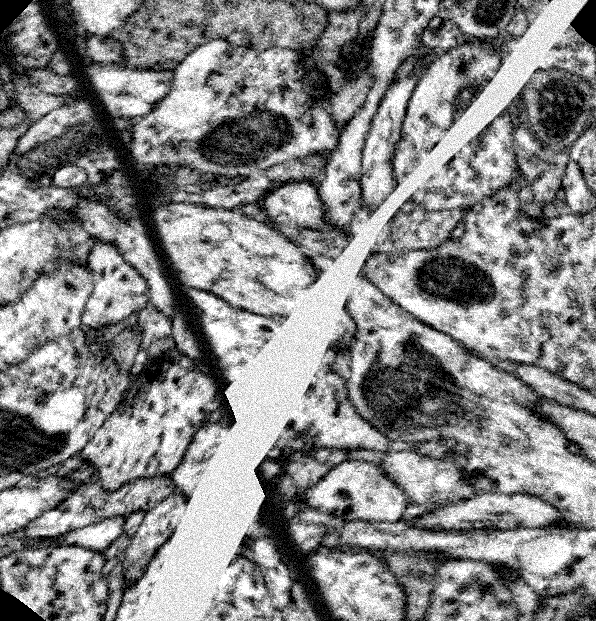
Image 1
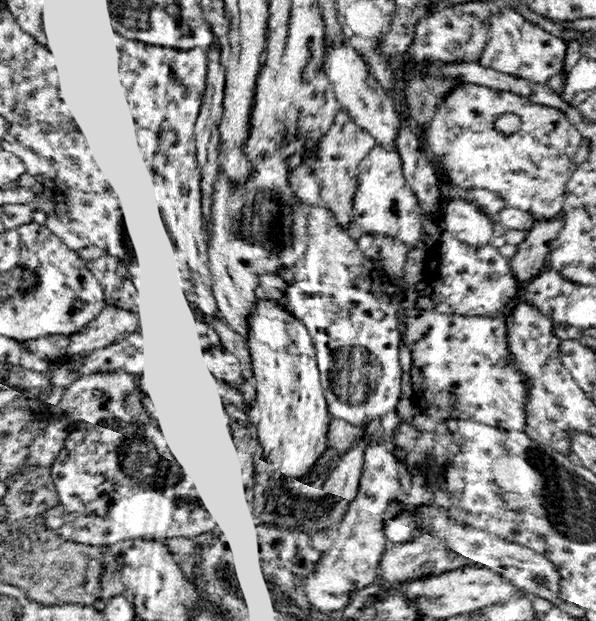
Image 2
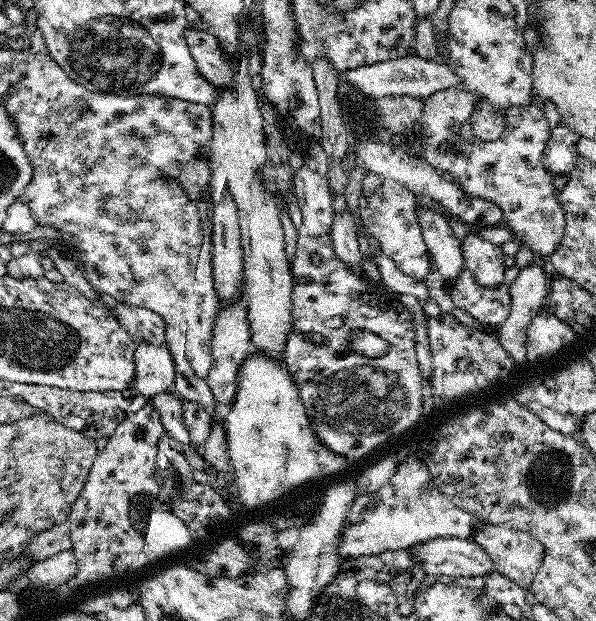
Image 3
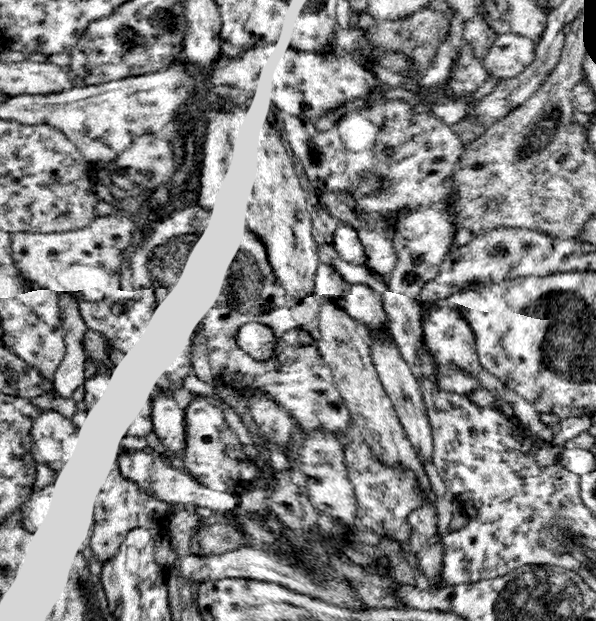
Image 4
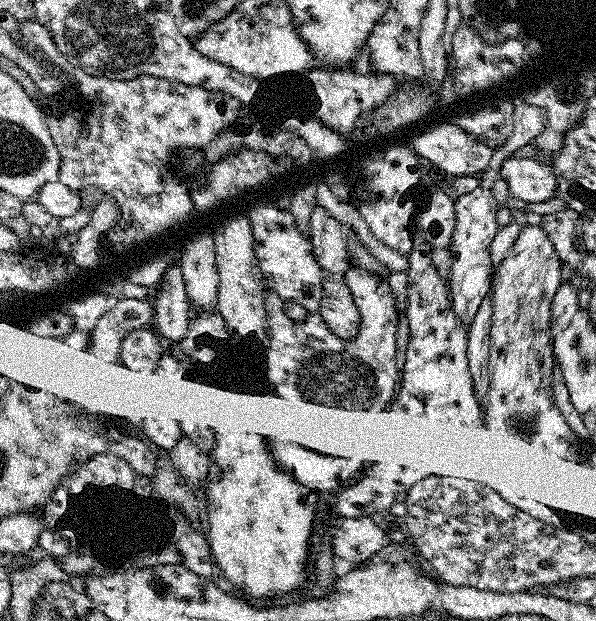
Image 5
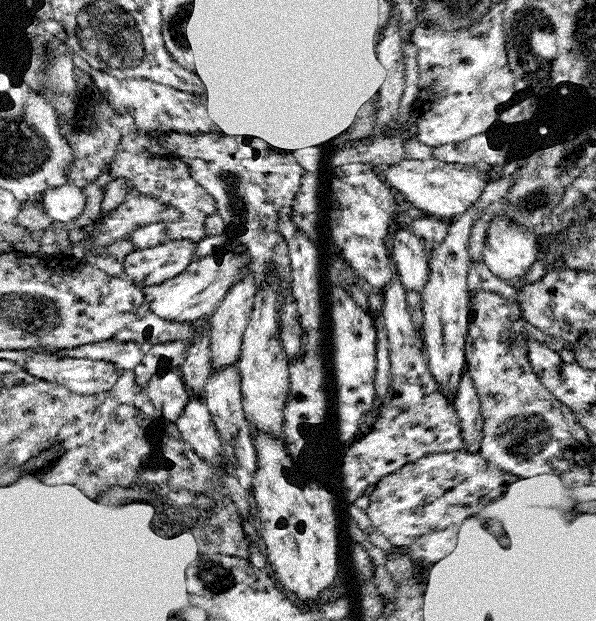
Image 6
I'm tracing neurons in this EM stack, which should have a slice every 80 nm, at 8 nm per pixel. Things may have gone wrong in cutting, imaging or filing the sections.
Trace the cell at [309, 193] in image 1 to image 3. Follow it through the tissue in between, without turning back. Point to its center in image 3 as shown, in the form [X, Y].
[198, 423]

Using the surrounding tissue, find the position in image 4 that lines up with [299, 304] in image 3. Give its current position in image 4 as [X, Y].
[320, 368]

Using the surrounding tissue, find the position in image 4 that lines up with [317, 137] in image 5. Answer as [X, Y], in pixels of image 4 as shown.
[338, 557]

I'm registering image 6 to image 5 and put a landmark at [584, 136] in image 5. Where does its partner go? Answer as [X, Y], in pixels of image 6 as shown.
[580, 178]

